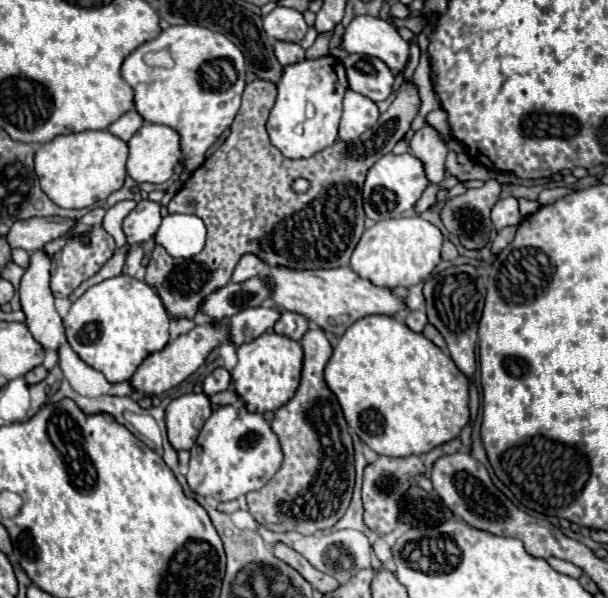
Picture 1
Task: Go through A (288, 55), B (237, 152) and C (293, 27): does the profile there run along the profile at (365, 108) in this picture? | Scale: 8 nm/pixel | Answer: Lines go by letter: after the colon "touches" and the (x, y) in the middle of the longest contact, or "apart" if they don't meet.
A: apart
B: touches (362, 133)
C: apart

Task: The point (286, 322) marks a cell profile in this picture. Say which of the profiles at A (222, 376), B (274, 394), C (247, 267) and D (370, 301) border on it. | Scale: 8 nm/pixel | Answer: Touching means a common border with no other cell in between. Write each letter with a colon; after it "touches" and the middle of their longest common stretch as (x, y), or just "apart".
A: apart
B: touches (286, 336)
C: apart
D: touches (298, 314)

